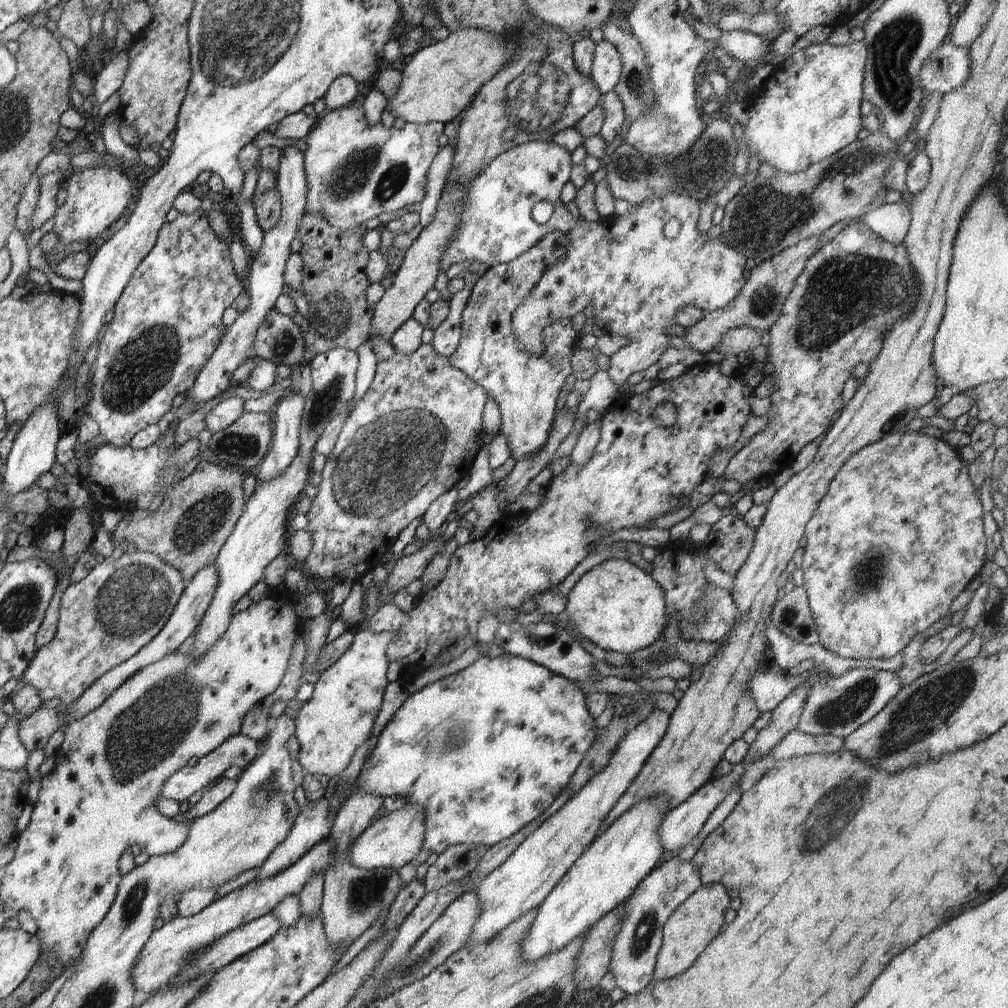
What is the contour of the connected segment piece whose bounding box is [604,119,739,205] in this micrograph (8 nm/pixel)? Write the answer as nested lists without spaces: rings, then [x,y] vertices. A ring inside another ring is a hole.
[[[724,119],[710,121],[703,133],[691,144],[691,150],[675,160],[670,157],[656,157],[637,151],[628,143],[621,144],[610,156],[606,168],[604,183],[608,185],[616,199],[627,200],[639,205],[652,198],[665,197],[673,191],[692,197],[698,204],[716,196],[732,176],[734,176],[734,158],[739,150],[732,132],[733,126]]]

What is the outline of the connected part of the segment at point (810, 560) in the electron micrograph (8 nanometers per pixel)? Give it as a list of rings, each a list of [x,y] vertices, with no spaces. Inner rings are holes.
[[[900,431],[891,433],[855,452],[841,466],[827,486],[826,494],[818,508],[806,523],[807,545],[804,549],[801,569],[803,586],[806,589],[809,607],[817,624],[819,643],[843,659],[886,660],[896,656],[916,636],[926,633],[930,626],[950,613],[954,599],[966,586],[981,574],[985,563],[986,533],[983,529],[982,503],[980,492],[972,484],[968,463],[963,461],[957,450],[946,441],[926,435],[921,431]]]

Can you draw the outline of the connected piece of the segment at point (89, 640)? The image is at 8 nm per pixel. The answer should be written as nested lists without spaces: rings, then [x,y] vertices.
[[[144,551],[124,553],[120,559],[105,558],[92,568],[91,572],[80,582],[70,584],[61,592],[59,619],[53,639],[37,649],[30,666],[22,678],[28,685],[34,686],[39,697],[44,700],[60,698],[62,704],[76,702],[95,680],[109,670],[132,658],[144,648],[162,630],[170,618],[175,604],[187,587],[179,570],[166,564],[159,556]]]

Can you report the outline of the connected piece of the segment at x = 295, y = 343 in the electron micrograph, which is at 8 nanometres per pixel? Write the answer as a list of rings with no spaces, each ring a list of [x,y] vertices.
[[[275,306],[272,307],[260,323],[253,342],[253,352],[258,358],[273,362],[277,367],[301,364],[303,357],[309,357],[305,346],[304,335],[292,317],[282,314]]]

